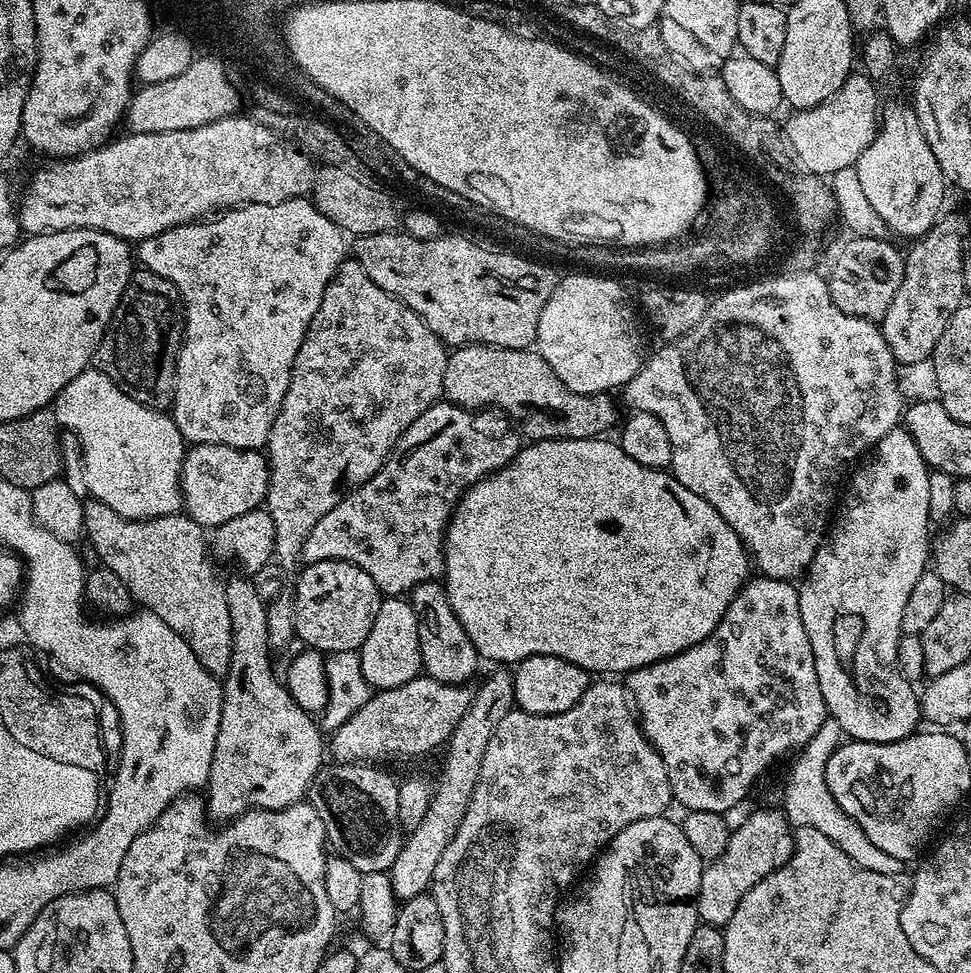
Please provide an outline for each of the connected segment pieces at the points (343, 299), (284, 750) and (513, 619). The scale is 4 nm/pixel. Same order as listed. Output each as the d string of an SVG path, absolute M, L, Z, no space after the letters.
M345 258L340 263L322 294L322 306L318 306L302 346L298 346L290 386L266 445L266 507L270 518L274 518L274 556L283 568L292 570L296 560L298 564L310 530L340 501L344 480L348 486L365 484L395 453L396 444L408 427L444 396L447 361L446 346L417 312L382 290L355 258Z
M247 575L232 576L223 581L226 594L226 606L230 609L230 630L232 631L232 653L230 654L230 666L227 674L222 678L222 699L220 702L220 725L218 726L218 738L214 742L214 758L210 762L210 774L206 785L206 816L209 821L227 822L236 819L243 812L250 812L253 808L265 808L266 810L282 810L286 806L294 806L301 803L307 797L308 787L318 774L318 770L326 763L326 736L319 723L309 713L305 712L296 699L287 690L285 681L276 677L272 669L273 649L268 646L268 605L265 600L258 598L254 591L254 582Z
M597 438L595 440L538 440L521 447L520 453L504 468L491 472L489 476L479 480L477 484L472 485L461 496L460 503L456 505L456 511L453 512L452 519L448 522L448 528L444 531L444 575L442 583L446 594L450 598L450 606L454 606L454 614L458 614L458 622L462 622L462 630L466 630L470 642L474 642L474 650L481 661L493 660L493 665L496 666L515 666L521 660L531 656L557 656L566 662L574 662L579 668L585 668L590 674L596 674L596 672L627 674L638 670L642 666L650 666L654 662L670 658L674 654L702 642L709 636L718 626L718 622L722 622L726 610L734 602L734 598L739 594L741 588L748 583L750 579L748 564L750 568L748 549L738 538L738 534L734 534L734 530L730 530L726 518L722 518L722 514L718 514L718 510L714 510L714 506L710 506L710 502L706 502L706 498L698 498L698 494L694 494L694 490L686 490L686 486L682 486L682 482L678 482L671 471L642 466L642 462L634 462L634 458L630 458L630 454L626 454L626 450L622 450L619 443L612 441L611 444L608 438Z

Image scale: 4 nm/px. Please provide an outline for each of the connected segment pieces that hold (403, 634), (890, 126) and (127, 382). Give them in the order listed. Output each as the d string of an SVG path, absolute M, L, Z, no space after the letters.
M404 598L381 599L378 618L374 618L374 626L358 651L362 674L373 689L397 688L421 675L418 618L411 603Z
M892 100L883 105L876 138L862 152L854 167L858 170L858 182L861 183L865 197L887 225L889 233L897 232L900 236L919 238L925 232L931 232L942 212L940 207L944 204L946 181L938 166L938 158L934 158L934 150L930 150L930 142L926 142L926 134L922 134L915 107L909 101L907 104L904 100Z
M136 270L128 279L128 285L120 296L112 321L104 331L102 342L96 348L94 364L102 374L106 374L106 378L110 378L119 386L122 394L134 398L134 402L147 408L168 410L171 409L172 399L176 396L176 359L183 342L184 303L174 282L147 270Z

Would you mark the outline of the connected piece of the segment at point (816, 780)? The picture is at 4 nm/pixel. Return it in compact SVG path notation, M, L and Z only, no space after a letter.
M820 738L811 740L793 759L797 760L788 772L788 781L784 784L784 804L782 803L782 811L789 825L793 829L813 828L826 834L826 838L830 838L830 842L834 842L834 846L838 846L842 854L849 856L862 870L874 870L874 874L904 872L905 861L886 854L886 850L878 850L878 846L874 846L874 842L866 838L866 830L862 830L862 826L858 826L858 822L854 822L854 818L850 818L850 814L846 814L842 806L834 802L834 794L830 794L824 777L830 752L829 749L824 749L822 741Z

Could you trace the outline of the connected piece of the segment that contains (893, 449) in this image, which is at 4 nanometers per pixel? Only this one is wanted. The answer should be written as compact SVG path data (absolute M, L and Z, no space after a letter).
M897 426L891 428L876 444L871 455L851 473L846 484L846 491L842 496L842 503L835 513L834 523L831 525L830 531L825 535L824 543L820 545L818 551L814 554L812 565L809 566L802 580L804 585L801 583L798 588L800 609L802 610L802 626L806 626L806 634L810 638L810 646L814 654L814 666L818 670L818 686L822 690L824 704L828 707L828 716L831 719L836 719L836 724L845 732L845 737L853 740L865 740L875 744L893 744L899 740L905 740L907 736L911 736L913 732L917 731L919 724L916 723L921 723L922 720L917 689L900 673L896 665L896 659L898 658L898 642L902 635L900 630L902 626L902 609L906 606L906 598L910 598L910 590L914 590L918 578L922 578L922 574L930 564L930 536L928 540L928 528L930 529L928 519L928 503L930 502L929 471L930 469L925 464L914 438L908 433L907 427Z

